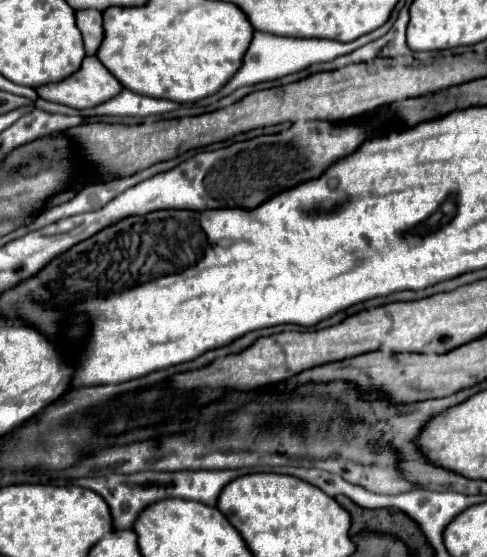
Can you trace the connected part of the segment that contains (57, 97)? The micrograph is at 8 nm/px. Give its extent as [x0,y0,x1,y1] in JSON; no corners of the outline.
[36,56,124,110]

